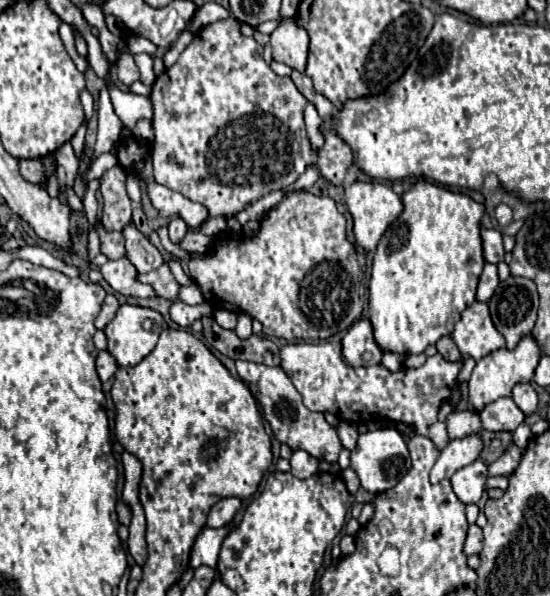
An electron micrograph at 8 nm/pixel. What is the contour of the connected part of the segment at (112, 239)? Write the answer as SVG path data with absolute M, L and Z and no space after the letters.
M100 221L94 227L96 227L98 235L100 235L100 253L104 253L110 261L126 257L124 235L120 231L106 231Z

